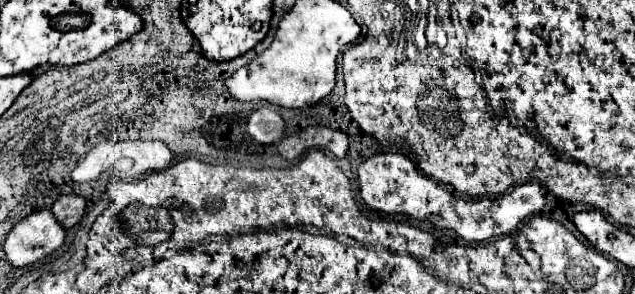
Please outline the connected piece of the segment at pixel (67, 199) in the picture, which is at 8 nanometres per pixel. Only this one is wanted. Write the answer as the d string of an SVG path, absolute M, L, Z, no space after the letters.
M61 195L51 211L55 215L55 219L65 227L65 229L71 229L75 223L81 221L83 213L85 213L85 199L81 195Z

